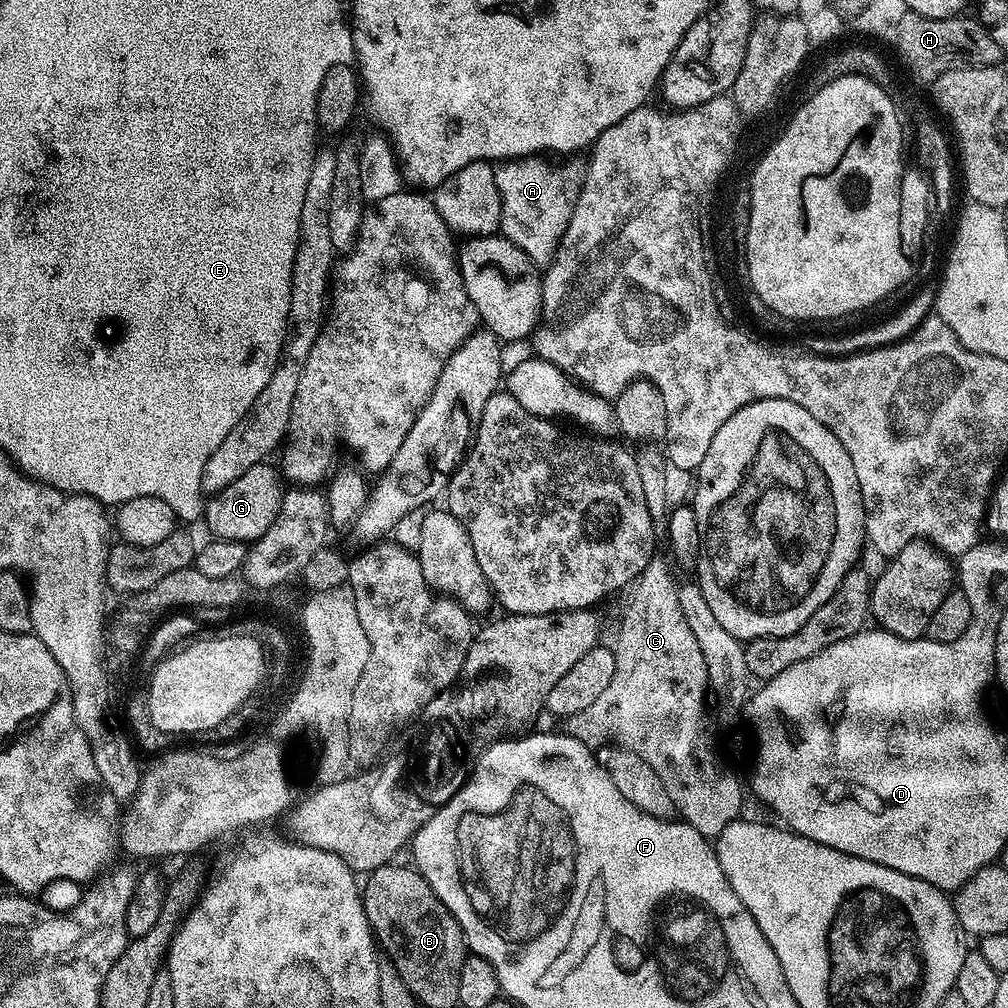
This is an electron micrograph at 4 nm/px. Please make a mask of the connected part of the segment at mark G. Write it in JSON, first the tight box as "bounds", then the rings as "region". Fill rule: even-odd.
{"bounds":[202,462,286,542],"region":[[[265,462],[250,466],[246,474],[240,475],[237,480],[230,482],[230,486],[215,493],[207,501],[202,520],[208,523],[215,539],[255,542],[259,536],[266,534],[266,530],[270,530],[274,518],[278,518],[278,510],[286,491],[285,485],[280,485],[281,473],[277,469],[276,473],[270,465]]]}

